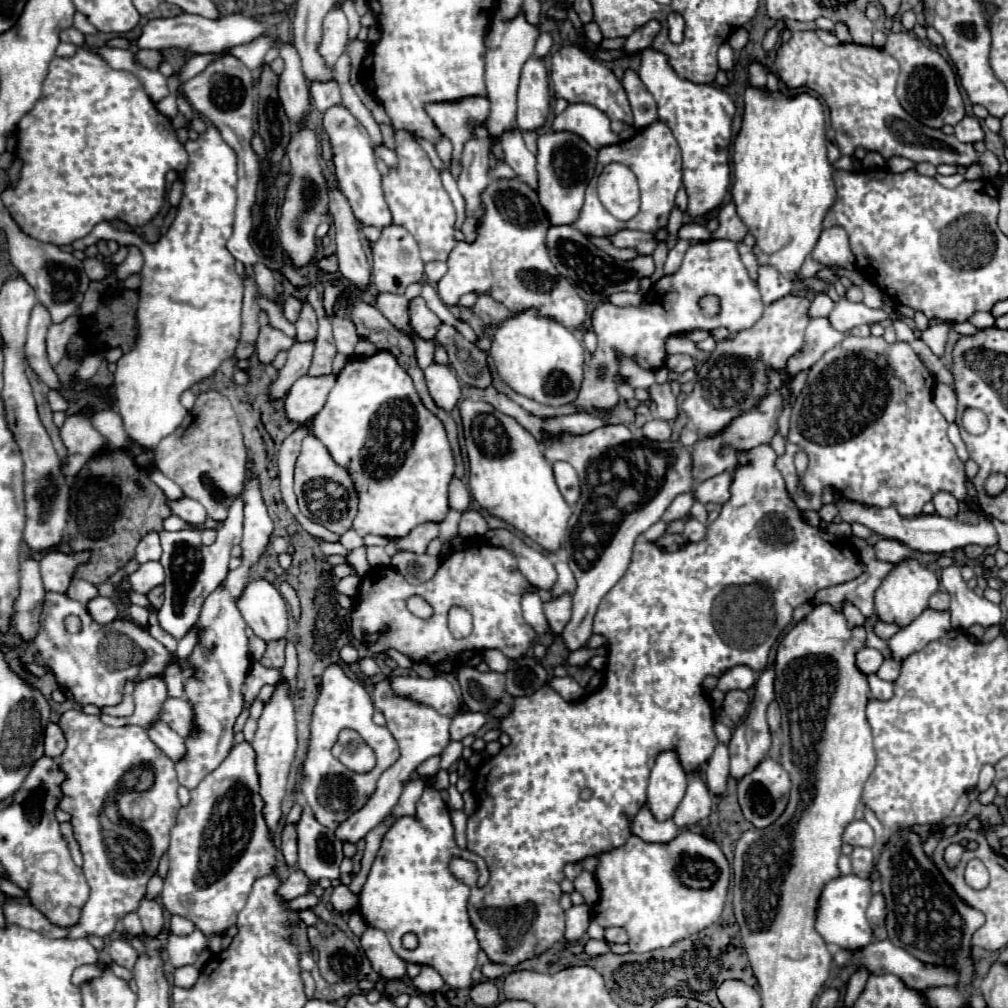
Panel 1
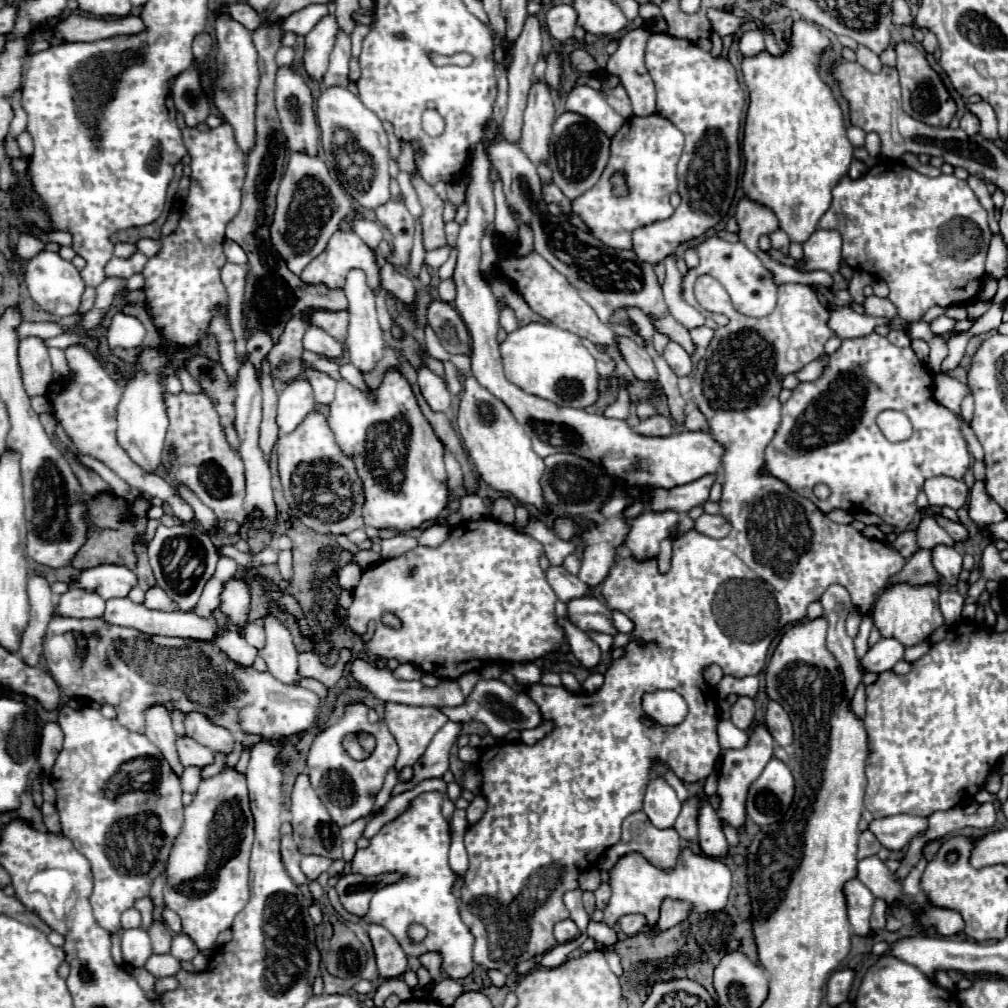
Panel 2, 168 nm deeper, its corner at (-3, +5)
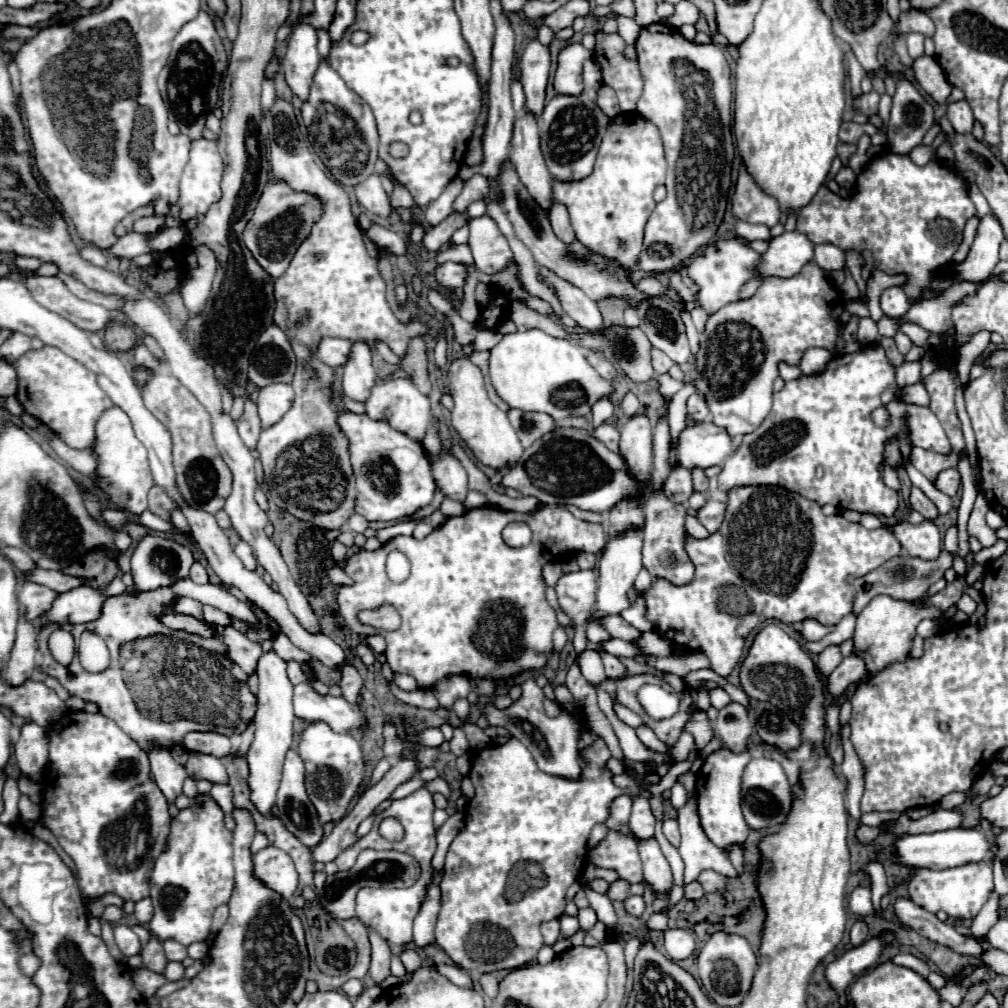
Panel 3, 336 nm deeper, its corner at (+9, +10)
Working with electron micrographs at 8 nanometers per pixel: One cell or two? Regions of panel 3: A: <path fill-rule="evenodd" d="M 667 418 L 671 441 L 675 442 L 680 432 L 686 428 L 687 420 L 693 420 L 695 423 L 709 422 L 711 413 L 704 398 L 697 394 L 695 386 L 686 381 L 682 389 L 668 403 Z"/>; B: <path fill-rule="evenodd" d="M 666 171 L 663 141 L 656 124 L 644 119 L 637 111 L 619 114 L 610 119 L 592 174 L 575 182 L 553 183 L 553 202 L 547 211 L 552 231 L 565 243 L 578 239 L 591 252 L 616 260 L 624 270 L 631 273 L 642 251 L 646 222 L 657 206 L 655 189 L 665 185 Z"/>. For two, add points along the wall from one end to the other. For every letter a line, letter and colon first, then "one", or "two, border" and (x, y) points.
A: two, border (696, 392), (686, 401), (685, 417), (687, 419)
B: two, border (553, 199), (561, 202), (567, 209), (575, 238)

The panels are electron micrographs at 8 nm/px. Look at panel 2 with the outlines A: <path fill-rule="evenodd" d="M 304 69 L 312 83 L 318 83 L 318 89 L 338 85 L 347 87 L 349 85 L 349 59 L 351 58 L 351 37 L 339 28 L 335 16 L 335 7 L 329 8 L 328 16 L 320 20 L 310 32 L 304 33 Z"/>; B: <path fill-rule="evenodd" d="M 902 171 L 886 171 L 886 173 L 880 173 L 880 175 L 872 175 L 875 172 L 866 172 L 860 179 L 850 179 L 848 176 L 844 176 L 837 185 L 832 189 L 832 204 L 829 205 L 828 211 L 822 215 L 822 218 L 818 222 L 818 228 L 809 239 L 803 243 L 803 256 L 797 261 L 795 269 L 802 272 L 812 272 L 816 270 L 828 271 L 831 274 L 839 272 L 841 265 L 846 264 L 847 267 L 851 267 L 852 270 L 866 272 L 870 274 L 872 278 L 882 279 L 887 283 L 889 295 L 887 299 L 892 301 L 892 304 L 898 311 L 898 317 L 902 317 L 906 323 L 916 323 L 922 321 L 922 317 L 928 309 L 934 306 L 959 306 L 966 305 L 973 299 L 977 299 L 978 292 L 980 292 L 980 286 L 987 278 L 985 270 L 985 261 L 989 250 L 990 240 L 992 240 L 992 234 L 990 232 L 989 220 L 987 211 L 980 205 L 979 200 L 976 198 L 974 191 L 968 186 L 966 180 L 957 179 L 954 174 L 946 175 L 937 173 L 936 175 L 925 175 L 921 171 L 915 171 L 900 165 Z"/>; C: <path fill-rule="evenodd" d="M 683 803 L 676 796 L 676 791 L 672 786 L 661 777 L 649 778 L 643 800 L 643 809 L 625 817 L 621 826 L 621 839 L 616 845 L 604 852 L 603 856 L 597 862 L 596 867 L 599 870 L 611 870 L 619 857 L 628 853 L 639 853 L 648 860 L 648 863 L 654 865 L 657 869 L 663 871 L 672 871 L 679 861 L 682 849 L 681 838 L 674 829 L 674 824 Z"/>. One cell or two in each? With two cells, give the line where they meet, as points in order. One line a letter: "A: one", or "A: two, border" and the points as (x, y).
A: two, border (339, 28), (335, 32), (327, 70), (322, 77), (323, 87)
B: two, border (818, 228), (832, 229), (839, 234), (841, 241), (840, 256), (843, 263)
C: two, border (643, 810), (647, 818), (656, 827), (673, 828)

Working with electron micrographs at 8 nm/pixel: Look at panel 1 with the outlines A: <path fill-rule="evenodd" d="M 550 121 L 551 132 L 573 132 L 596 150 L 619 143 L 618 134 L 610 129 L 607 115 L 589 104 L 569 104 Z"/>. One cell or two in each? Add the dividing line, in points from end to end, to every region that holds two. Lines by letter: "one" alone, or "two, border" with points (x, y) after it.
A: one

